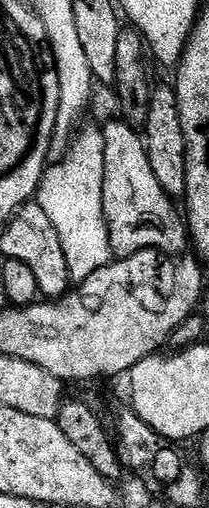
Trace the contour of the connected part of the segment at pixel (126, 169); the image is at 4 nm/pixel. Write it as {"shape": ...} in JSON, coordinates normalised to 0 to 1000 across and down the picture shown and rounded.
{"shape":[[[589,234],[493,240],[488,252],[507,305],[488,407],[541,500],[560,508],[617,506],[684,490],[751,490],[789,502],[876,500],[909,482],[885,429],[847,398],[775,376],[737,337],[718,337],[684,268]]]}

